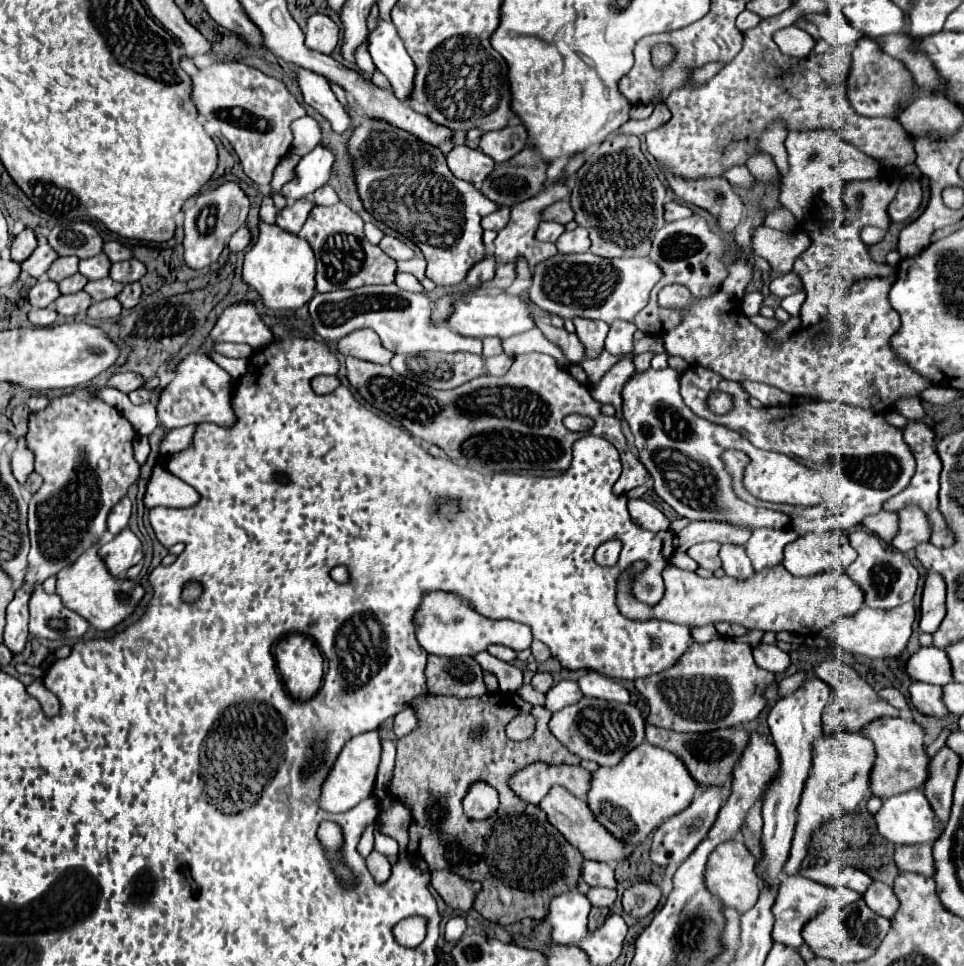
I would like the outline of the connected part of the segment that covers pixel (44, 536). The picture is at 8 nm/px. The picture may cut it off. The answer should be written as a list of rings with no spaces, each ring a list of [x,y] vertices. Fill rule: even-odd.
[[[115,373],[103,385],[87,385],[75,389],[67,395],[53,399],[47,409],[29,413],[29,433],[27,447],[35,455],[35,473],[43,477],[41,489],[29,501],[29,535],[31,535],[31,551],[29,551],[29,569],[25,575],[25,583],[15,591],[15,599],[7,607],[7,625],[5,625],[5,645],[17,655],[23,651],[29,631],[29,595],[35,585],[41,585],[45,579],[55,577],[57,571],[73,565],[81,551],[87,551],[91,545],[97,545],[107,531],[107,515],[125,495],[131,483],[139,477],[139,463],[133,459],[133,425],[119,413],[117,407],[105,403],[97,393],[103,387],[113,387],[121,393],[131,393],[145,387],[143,375],[137,373]]]

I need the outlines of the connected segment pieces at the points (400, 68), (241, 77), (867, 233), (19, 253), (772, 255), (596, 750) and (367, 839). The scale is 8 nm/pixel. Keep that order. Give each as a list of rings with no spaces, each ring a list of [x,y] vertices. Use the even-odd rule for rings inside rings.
[[[379,21],[379,27],[369,35],[369,53],[375,67],[389,79],[395,97],[409,101],[415,87],[415,63],[393,23]]]
[[[237,61],[201,67],[191,79],[193,103],[197,105],[199,115],[219,119],[221,135],[239,155],[245,175],[253,183],[267,187],[271,183],[273,169],[289,153],[293,141],[291,123],[307,115],[305,107],[295,99],[281,79],[265,75],[259,69]]]
[[[865,227],[865,229],[861,231],[861,239],[865,239],[867,245],[873,245],[873,243],[881,241],[883,235],[885,235],[885,233],[883,233],[881,229],[877,229],[877,227]]]
[[[25,229],[11,243],[11,259],[21,263],[35,251],[35,247],[37,247],[37,239],[35,239],[33,229]]]
[[[765,225],[755,230],[753,237],[753,251],[767,259],[773,271],[789,273],[793,267],[795,257],[809,245],[809,237],[795,229],[793,233],[784,233]]]
[[[583,697],[579,703],[553,713],[549,729],[571,753],[579,755],[581,759],[595,761],[597,765],[619,763],[627,751],[635,749],[645,739],[645,719],[637,707],[593,697]]]
[[[369,825],[369,827],[365,829],[365,833],[361,835],[361,841],[359,841],[359,845],[357,845],[357,851],[359,851],[363,857],[367,857],[367,855],[373,851],[373,825]]]

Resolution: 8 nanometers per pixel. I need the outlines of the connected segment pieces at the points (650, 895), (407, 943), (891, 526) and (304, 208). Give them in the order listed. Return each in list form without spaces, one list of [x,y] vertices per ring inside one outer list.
[[[639,881],[639,883],[633,883],[625,893],[623,893],[623,909],[625,913],[629,913],[631,917],[645,917],[649,915],[659,899],[663,897],[661,893],[661,887],[653,881]]]
[[[407,917],[393,927],[393,937],[403,947],[417,947],[425,937],[425,919],[423,917]]]
[[[881,509],[881,511],[875,513],[875,515],[867,515],[867,517],[861,521],[861,525],[863,525],[867,531],[875,533],[877,537],[881,537],[883,541],[889,543],[889,541],[893,539],[893,535],[897,533],[897,515]]]
[[[299,199],[299,201],[293,201],[289,203],[283,211],[277,213],[277,225],[283,229],[283,231],[289,231],[289,233],[299,233],[309,211],[313,209],[311,201],[307,199]]]

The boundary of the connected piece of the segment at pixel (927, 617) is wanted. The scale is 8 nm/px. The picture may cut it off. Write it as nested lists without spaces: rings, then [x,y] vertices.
[[[929,573],[921,599],[919,629],[923,633],[935,633],[945,617],[945,581],[939,573]]]

